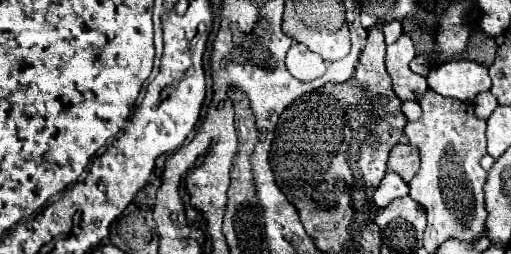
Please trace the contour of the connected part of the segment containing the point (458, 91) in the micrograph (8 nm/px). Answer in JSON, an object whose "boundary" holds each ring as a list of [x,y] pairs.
{"boundary":[[[450,61],[438,65],[426,77],[432,91],[472,103],[478,93],[490,91],[492,82],[488,69],[476,61]]]}

